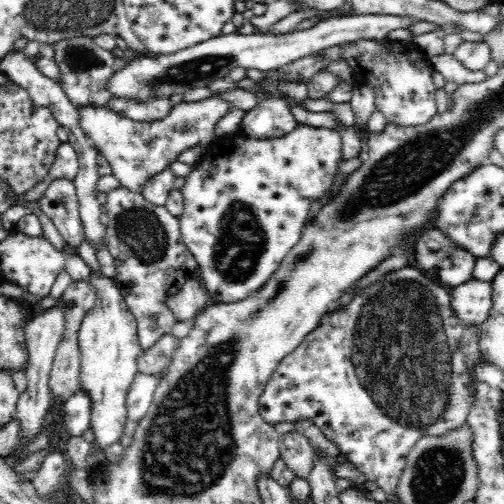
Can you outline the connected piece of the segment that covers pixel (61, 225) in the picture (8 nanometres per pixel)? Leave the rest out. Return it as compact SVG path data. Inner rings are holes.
M50 180L48 188L38 198L38 203L42 212L52 220L63 240L74 248L79 247L85 238L73 181Z

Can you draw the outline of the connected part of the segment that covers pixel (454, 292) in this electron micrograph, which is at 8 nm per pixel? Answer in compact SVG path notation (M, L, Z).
M475 279L450 289L451 306L461 318L462 326L480 326L489 319L492 289L492 284Z

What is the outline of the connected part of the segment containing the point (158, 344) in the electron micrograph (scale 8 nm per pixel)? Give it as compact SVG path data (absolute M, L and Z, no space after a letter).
M163 334L137 358L137 371L149 376L164 373L172 360L173 352L176 351L177 340L172 334Z

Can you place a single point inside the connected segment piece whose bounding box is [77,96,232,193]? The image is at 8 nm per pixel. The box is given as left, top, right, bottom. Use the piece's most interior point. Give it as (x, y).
(136, 150)

